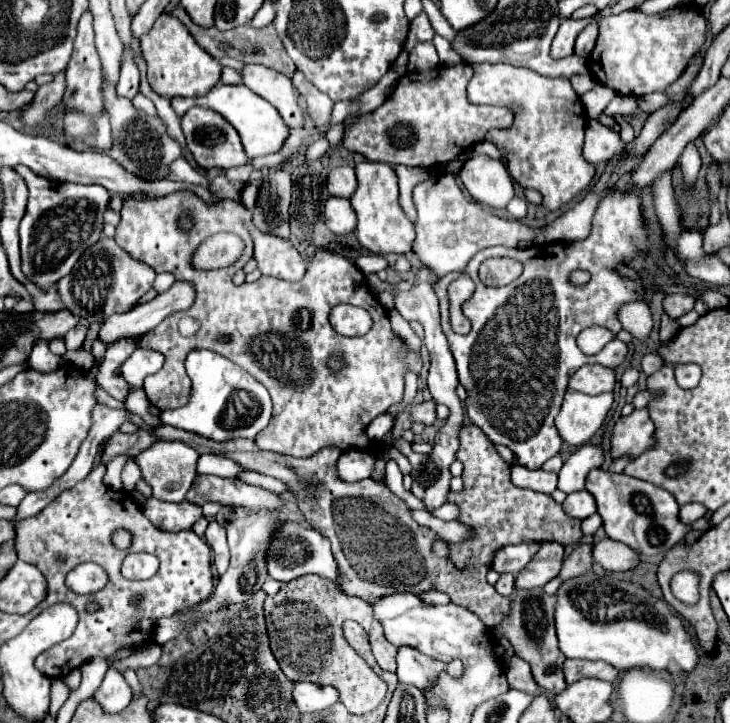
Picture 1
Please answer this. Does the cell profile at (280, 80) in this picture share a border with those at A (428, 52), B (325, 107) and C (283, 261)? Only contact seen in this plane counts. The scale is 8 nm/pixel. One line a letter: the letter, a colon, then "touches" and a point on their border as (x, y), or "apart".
A: apart
B: touches (301, 98)
C: apart

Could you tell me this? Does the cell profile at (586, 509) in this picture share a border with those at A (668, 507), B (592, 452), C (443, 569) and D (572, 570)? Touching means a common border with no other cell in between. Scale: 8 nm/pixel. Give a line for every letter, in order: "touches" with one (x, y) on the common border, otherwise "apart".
A: touches (593, 498)
B: touches (575, 491)
C: touches (569, 515)
D: apart

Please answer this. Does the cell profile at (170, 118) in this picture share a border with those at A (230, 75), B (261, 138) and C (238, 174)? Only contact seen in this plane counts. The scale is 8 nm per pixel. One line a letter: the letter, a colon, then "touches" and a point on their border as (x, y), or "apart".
A: apart
B: touches (173, 109)
C: apart

